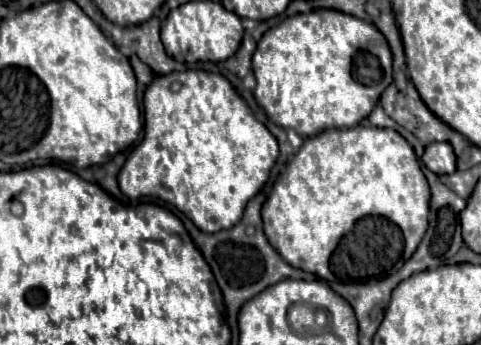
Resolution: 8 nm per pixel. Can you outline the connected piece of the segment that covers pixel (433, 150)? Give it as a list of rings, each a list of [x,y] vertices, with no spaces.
[[[432,142],[426,146],[422,162],[434,174],[452,174],[456,170],[456,156],[448,142]]]

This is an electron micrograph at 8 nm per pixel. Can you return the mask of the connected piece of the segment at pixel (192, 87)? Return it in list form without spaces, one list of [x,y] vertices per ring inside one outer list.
[[[204,70],[170,72],[166,76],[156,76],[154,82],[146,88],[144,138],[122,166],[118,184],[128,198],[160,198],[162,202],[168,202],[186,214],[202,232],[214,234],[240,222],[244,206],[266,184],[276,158],[276,138],[262,122],[254,118],[248,104],[224,76]]]

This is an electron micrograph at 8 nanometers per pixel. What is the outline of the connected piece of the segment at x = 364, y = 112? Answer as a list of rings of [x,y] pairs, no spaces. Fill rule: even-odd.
[[[314,10],[290,16],[280,26],[270,28],[264,40],[260,38],[258,42],[252,56],[252,70],[258,82],[254,96],[270,120],[294,130],[302,138],[310,138],[328,128],[352,128],[372,112],[380,94],[392,82],[392,54],[386,38],[374,24],[336,10]]]

